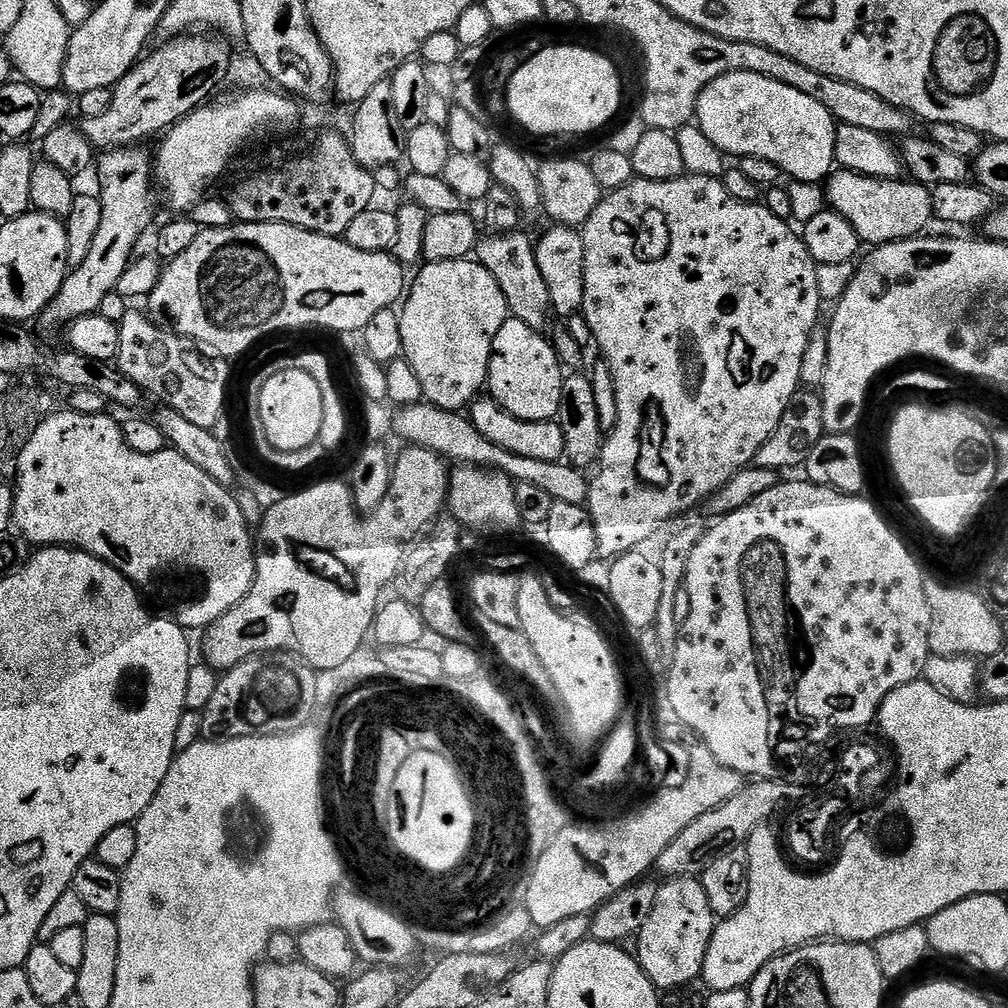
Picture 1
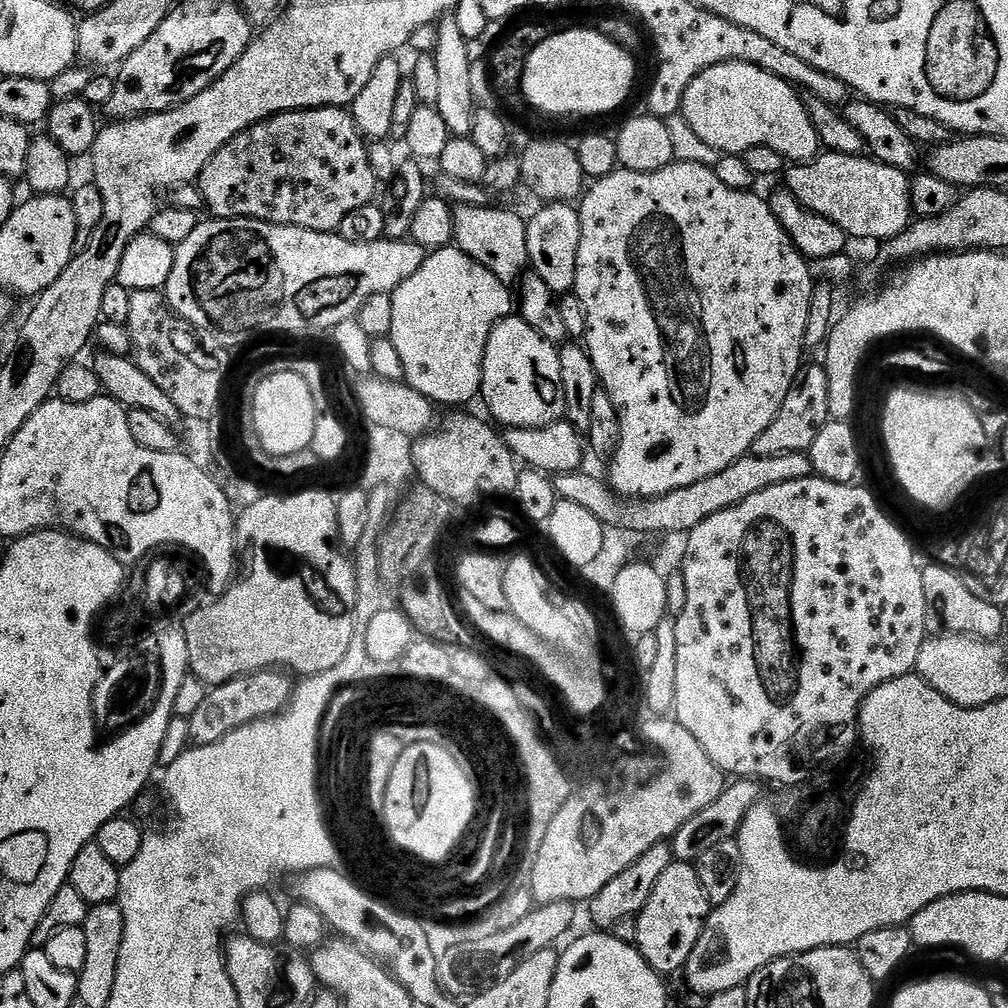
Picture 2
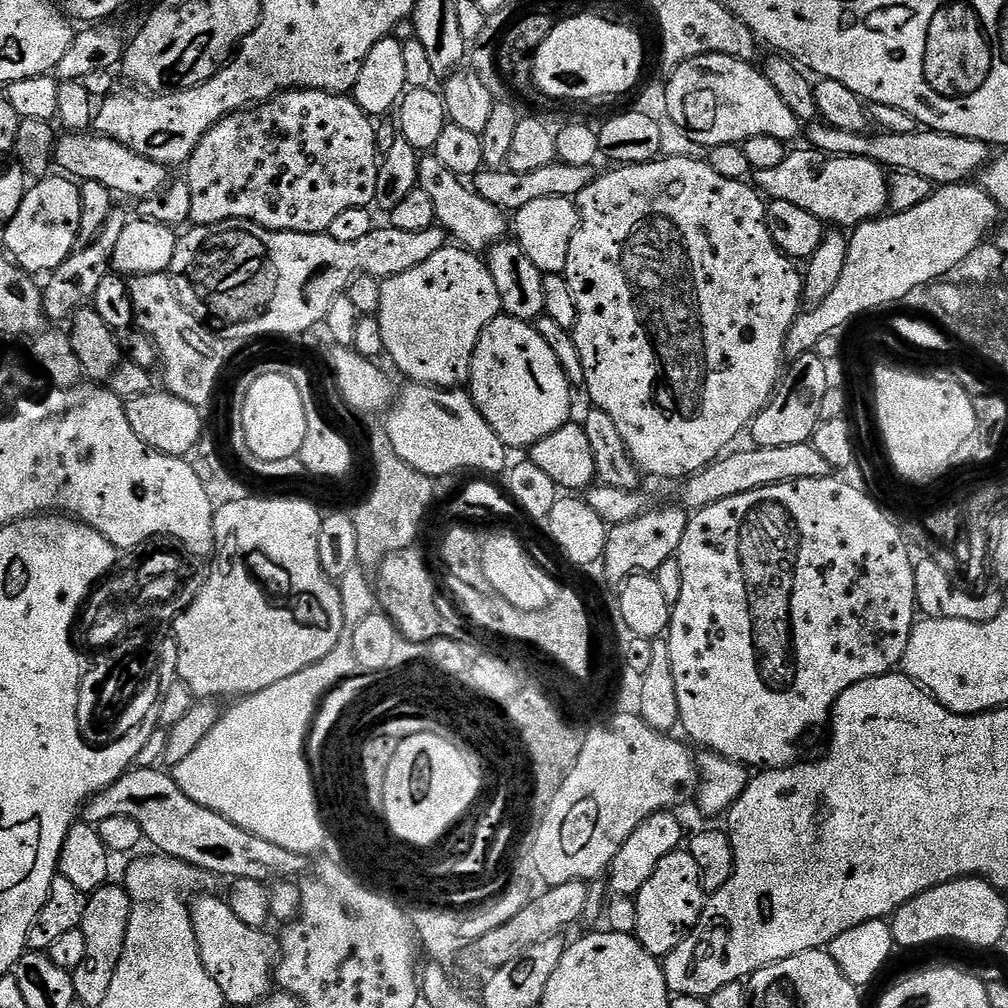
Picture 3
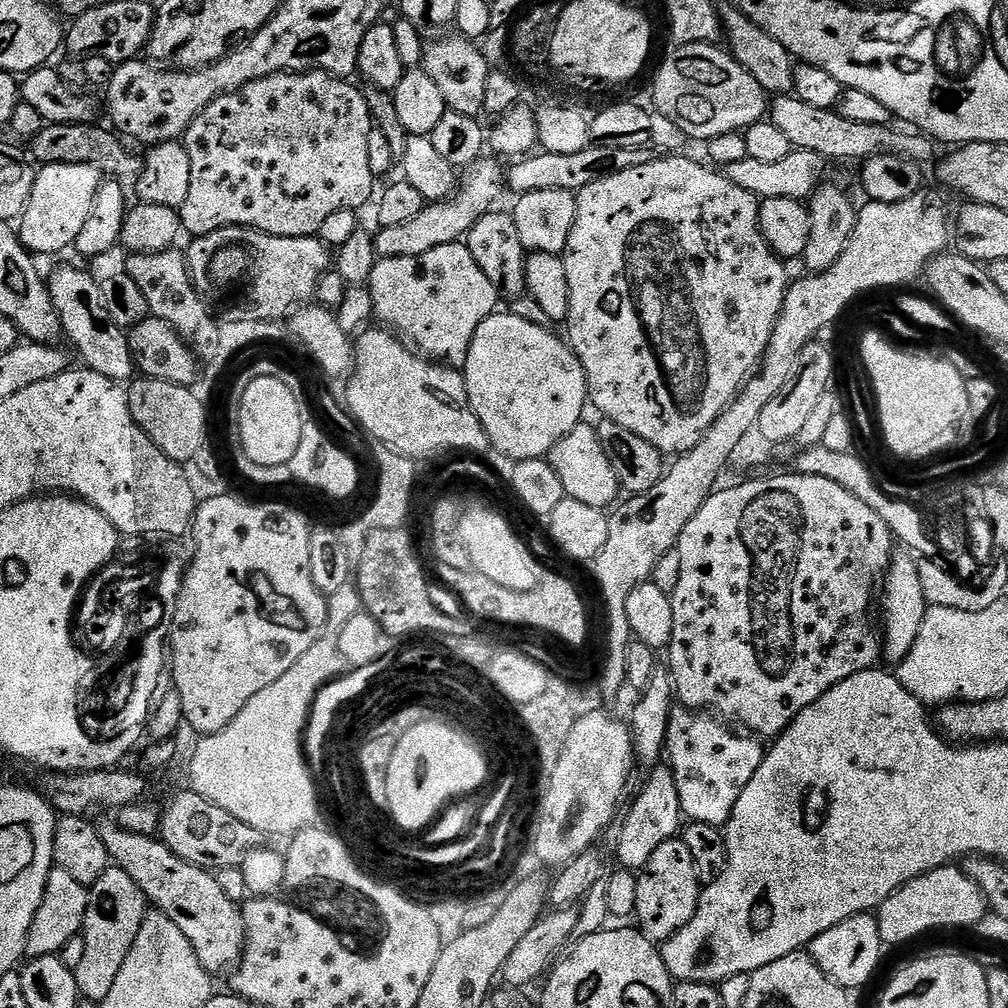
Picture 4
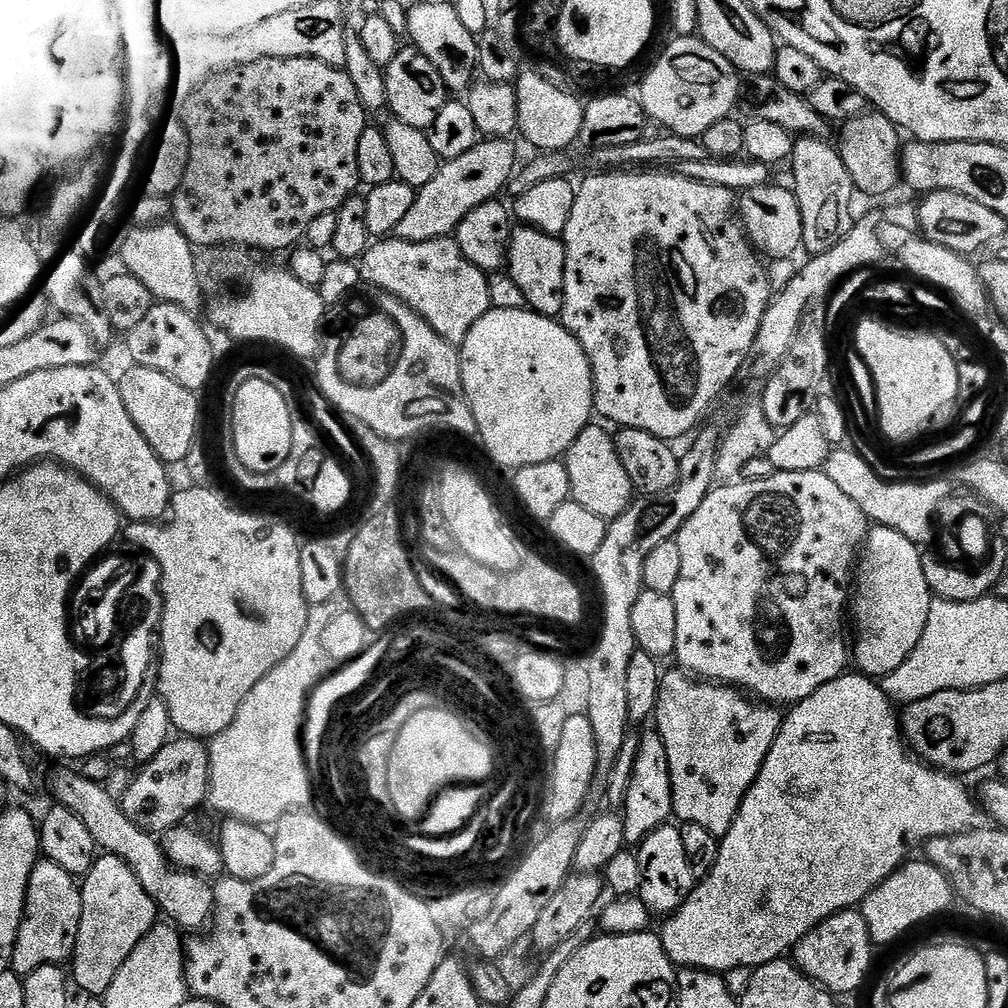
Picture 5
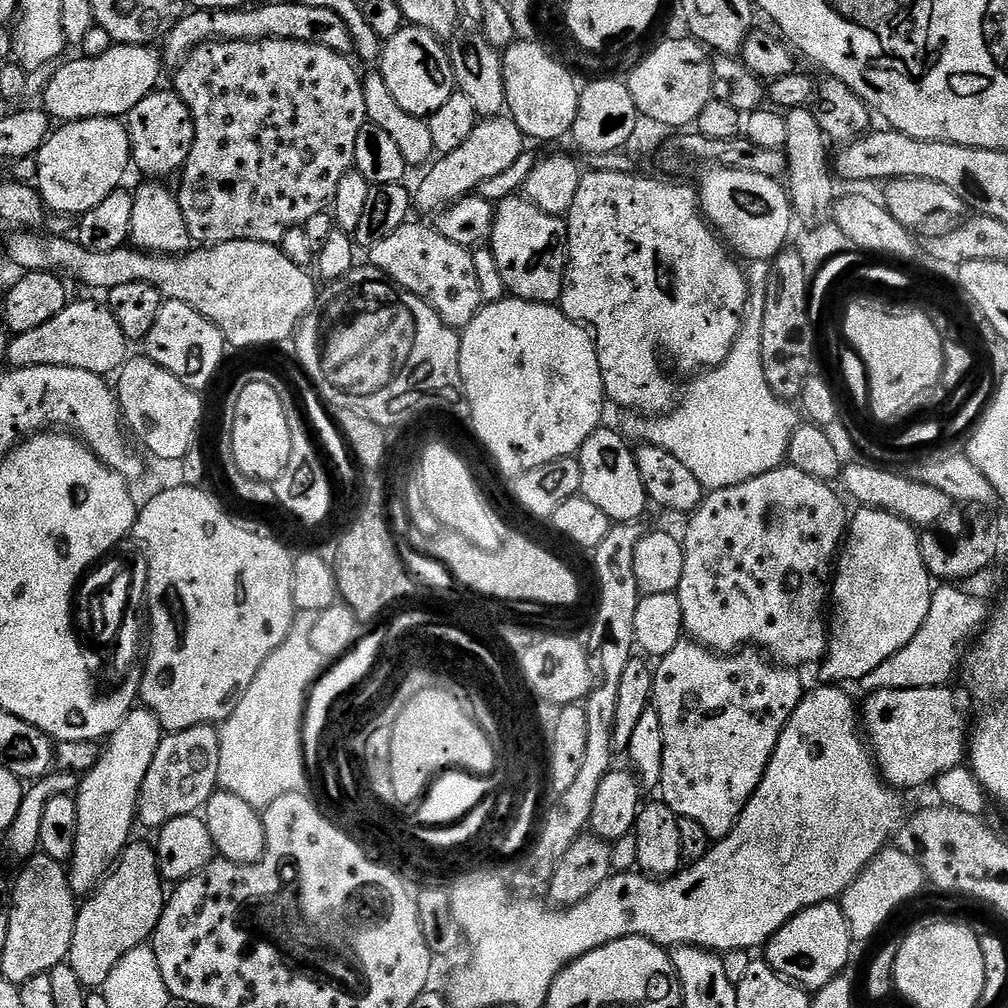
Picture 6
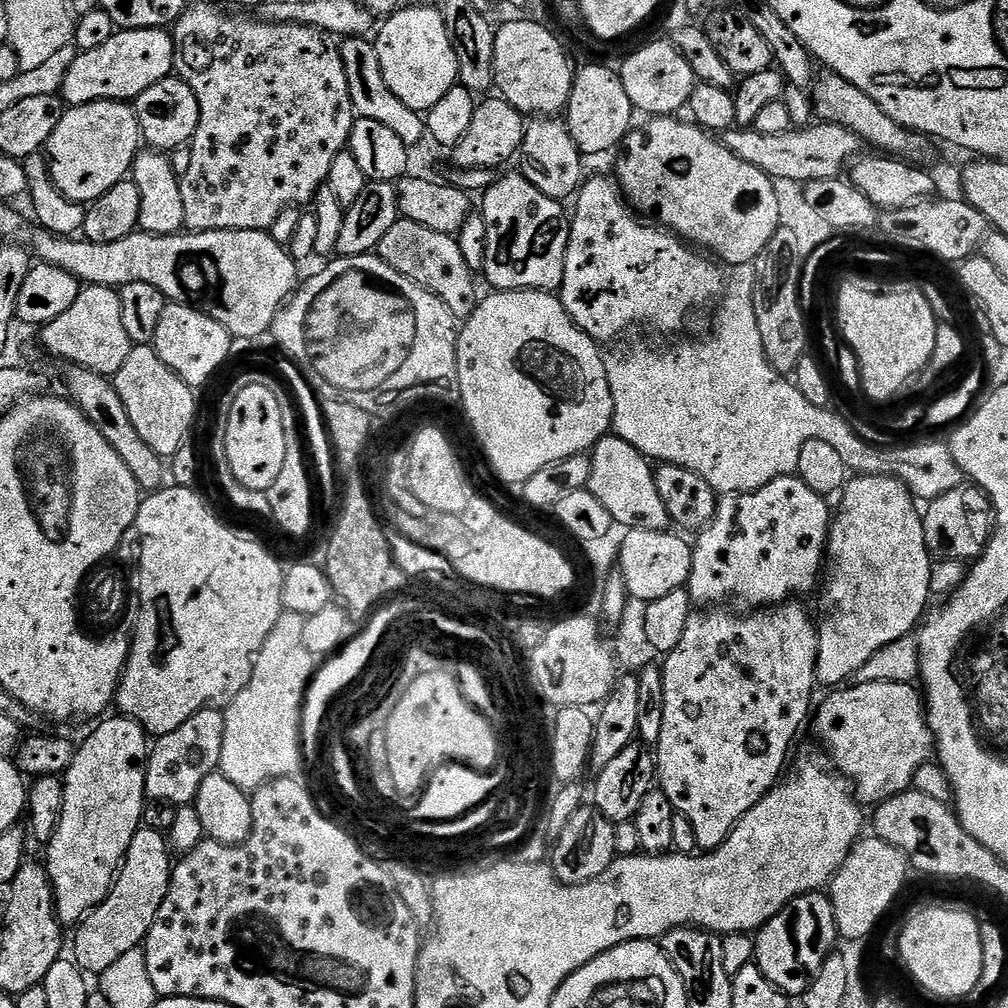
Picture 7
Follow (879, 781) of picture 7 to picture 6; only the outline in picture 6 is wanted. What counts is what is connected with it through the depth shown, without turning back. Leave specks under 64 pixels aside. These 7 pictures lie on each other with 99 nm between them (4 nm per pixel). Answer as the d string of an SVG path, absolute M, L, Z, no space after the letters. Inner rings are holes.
M951 687L878 690L862 704L862 728L870 741L876 767L897 790L931 785L943 772L965 763L970 748L968 716Z

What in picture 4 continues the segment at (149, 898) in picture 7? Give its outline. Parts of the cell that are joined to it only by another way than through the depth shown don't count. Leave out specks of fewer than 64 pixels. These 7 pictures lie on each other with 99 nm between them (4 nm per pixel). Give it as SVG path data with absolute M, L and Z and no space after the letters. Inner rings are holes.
M109 866L88 888L88 905L84 919L84 953L80 961L74 964L76 985L81 997L97 1002L106 998L114 986L114 978L118 978L118 970L122 970L122 962L126 962L126 954L130 954L130 946L134 946L134 938L138 938L138 930L142 930L144 917L148 915L150 905L142 894L138 882L130 878L121 868Z

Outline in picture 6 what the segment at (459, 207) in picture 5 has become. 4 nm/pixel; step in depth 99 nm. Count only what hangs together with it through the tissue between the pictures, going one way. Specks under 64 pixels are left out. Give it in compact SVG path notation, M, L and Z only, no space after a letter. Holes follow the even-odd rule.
M501 114L481 119L470 138L466 138L466 142L458 146L458 150L450 150L450 154L440 156L427 169L429 172L417 186L416 192L414 188L415 207L420 207L424 212L434 212L433 214L444 212L464 196L473 195L486 182L490 182L490 178L510 170L510 166L514 166L514 162L518 162L518 158L525 151L526 137L523 130L512 121L511 116Z

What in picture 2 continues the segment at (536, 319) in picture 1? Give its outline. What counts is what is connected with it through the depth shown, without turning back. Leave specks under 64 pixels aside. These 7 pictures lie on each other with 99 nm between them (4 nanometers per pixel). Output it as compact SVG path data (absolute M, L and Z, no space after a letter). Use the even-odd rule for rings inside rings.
M459 206L453 211L454 244L461 252L466 253L474 262L486 266L490 274L494 274L509 286L515 285L529 271L528 251L526 250L525 217L516 212L507 212L497 206L471 208Z

